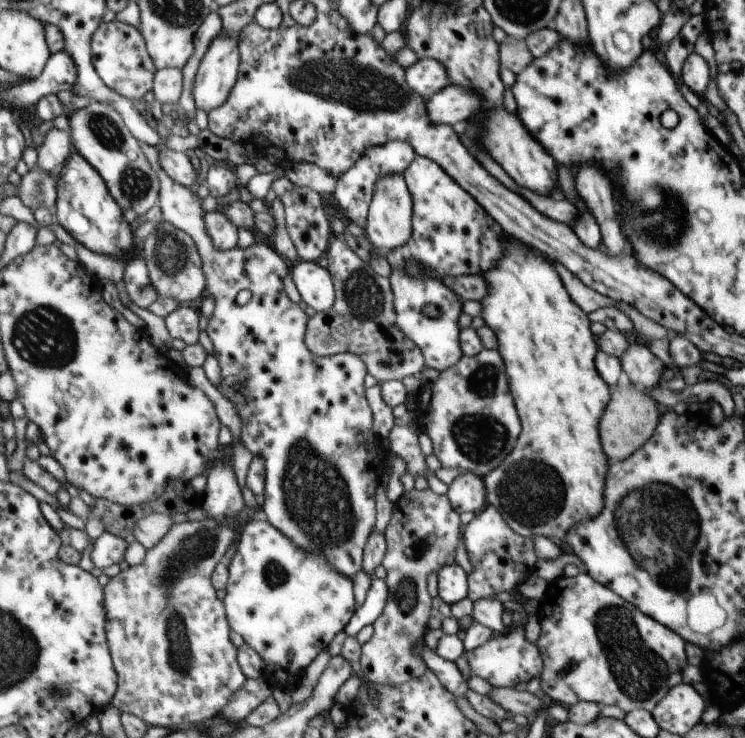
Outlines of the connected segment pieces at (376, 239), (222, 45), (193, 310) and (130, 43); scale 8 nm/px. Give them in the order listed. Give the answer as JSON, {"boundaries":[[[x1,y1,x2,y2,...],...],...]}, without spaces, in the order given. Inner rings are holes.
{"boundaries":[[[386,174,374,184,374,194,369,206,365,232,376,248,384,251,394,250,410,240,412,235,412,214,414,213,414,199,411,197,404,174]],[[221,32,210,43,195,82,194,97,200,110,208,113,227,102,240,68,238,41]],[[181,306,168,316,166,324,173,338,180,338,189,346,200,342,200,318,202,316,198,312,198,306]],[[117,19,103,22,95,34,93,50,95,66,99,70,100,76,116,92,129,99,142,100,148,92,155,90,156,77,160,68,156,66,154,58,148,50,144,33,139,31,136,26,124,24]]]}

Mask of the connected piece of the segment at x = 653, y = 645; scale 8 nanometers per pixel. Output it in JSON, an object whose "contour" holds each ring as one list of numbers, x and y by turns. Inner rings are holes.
{"contour":[[586,573,575,577,563,574,549,581,539,601,541,633,537,646,543,656,541,688,554,704,569,708,578,701,586,701,612,704,626,713,632,710,652,712,671,689,682,683,682,668,686,668,684,640,671,627,640,612,626,600]]}

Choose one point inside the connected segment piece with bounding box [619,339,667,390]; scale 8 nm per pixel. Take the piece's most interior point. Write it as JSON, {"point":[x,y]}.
{"point":[643,368]}

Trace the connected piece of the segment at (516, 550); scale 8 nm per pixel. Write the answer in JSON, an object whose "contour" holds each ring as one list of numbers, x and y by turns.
{"contour":[[488,506,480,514,467,524,464,530,464,542,472,572,468,574,471,593,468,598,472,602,482,598,494,598,500,592,514,590,527,575,535,573,536,562,535,548,532,548,532,540,524,538,503,518,496,507]]}

